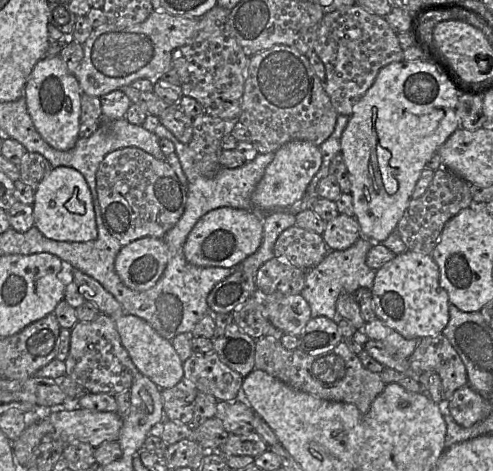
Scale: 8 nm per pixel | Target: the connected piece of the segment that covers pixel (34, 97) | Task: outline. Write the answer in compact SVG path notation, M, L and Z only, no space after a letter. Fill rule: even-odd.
M46 55L34 66L25 86L28 113L41 137L53 148L72 149L79 137L82 91L59 56Z

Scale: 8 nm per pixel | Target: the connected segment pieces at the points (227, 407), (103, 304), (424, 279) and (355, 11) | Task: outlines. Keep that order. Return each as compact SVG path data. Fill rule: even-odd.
M242 398L234 401L218 401L216 418L229 434L247 434L254 429L255 412Z
M73 269L73 281L85 300L93 302L101 314L119 316L125 313L122 305L114 296L91 276L78 269Z
M406 250L376 270L371 288L378 319L407 339L442 334L449 322L449 297L439 282L439 268L431 255Z
M357 4L324 15L313 51L325 66L324 89L332 106L338 115L346 116L352 114L354 105L371 87L381 68L404 60L397 33L386 19Z

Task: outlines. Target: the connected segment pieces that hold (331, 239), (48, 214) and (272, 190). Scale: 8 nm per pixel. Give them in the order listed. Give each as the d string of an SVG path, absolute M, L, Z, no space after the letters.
M338 214L327 222L322 237L330 251L343 251L361 237L361 232L355 217Z
M65 166L53 168L36 188L32 206L34 226L49 239L87 242L95 240L98 236L91 190L85 177L74 168Z
M294 140L274 152L274 158L265 169L265 173L252 194L253 205L264 213L279 211L293 205L305 195L312 178L322 163L322 154L314 144Z

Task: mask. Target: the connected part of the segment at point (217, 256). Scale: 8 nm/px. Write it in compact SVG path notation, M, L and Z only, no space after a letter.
M219 207L209 211L191 230L184 246L187 261L200 267L233 268L254 254L262 243L263 217L246 209Z

